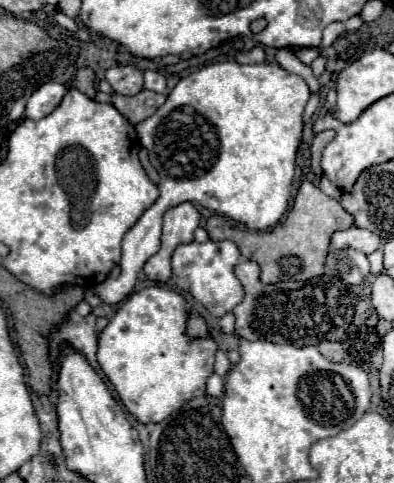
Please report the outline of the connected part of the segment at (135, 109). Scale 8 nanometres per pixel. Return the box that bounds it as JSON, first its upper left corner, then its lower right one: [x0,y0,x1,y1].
[112,90,166,124]

